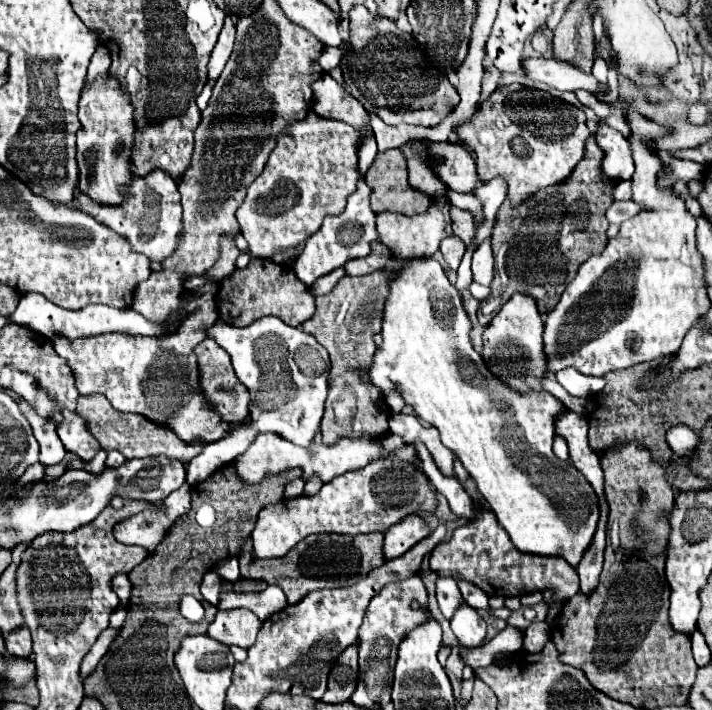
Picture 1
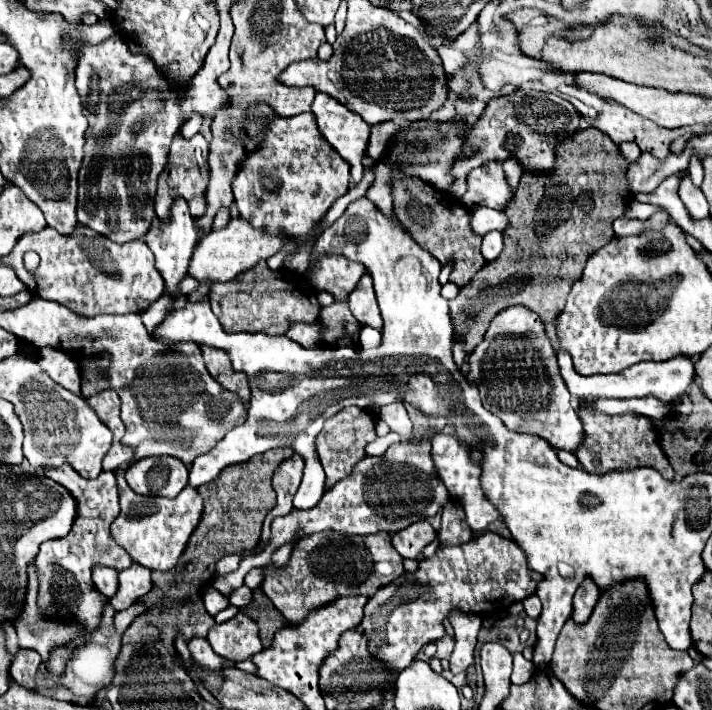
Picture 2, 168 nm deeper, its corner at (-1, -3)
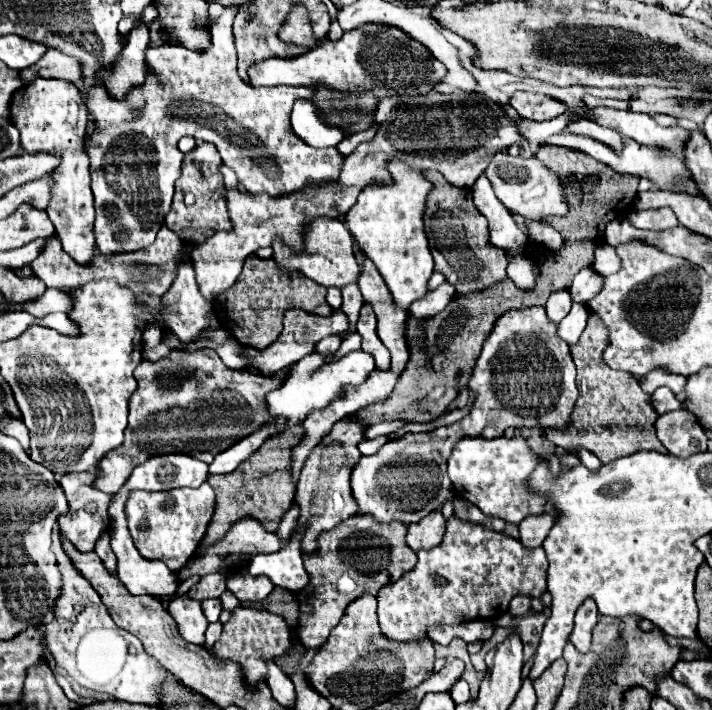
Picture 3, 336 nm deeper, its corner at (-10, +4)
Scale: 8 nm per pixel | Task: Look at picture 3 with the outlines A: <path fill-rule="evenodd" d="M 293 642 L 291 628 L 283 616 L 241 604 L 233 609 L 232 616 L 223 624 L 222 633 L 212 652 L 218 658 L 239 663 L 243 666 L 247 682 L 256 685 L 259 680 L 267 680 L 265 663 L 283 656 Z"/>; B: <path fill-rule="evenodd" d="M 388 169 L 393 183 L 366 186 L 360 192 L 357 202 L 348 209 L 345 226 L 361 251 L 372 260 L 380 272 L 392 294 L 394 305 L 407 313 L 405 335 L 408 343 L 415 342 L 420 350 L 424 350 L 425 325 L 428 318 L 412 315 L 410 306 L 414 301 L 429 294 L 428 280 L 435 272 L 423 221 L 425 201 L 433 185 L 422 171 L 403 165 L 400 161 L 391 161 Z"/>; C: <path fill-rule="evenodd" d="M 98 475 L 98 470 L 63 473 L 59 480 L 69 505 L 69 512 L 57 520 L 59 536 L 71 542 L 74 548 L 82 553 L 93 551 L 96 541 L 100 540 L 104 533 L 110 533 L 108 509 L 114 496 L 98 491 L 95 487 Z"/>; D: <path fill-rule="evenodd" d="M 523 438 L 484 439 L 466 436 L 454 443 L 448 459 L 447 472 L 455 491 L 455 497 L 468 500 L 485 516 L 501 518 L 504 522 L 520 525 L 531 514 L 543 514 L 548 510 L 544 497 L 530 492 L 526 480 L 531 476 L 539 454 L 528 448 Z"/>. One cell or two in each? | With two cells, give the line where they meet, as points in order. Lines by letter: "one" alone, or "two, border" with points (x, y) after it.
A: one
B: one
C: one
D: one

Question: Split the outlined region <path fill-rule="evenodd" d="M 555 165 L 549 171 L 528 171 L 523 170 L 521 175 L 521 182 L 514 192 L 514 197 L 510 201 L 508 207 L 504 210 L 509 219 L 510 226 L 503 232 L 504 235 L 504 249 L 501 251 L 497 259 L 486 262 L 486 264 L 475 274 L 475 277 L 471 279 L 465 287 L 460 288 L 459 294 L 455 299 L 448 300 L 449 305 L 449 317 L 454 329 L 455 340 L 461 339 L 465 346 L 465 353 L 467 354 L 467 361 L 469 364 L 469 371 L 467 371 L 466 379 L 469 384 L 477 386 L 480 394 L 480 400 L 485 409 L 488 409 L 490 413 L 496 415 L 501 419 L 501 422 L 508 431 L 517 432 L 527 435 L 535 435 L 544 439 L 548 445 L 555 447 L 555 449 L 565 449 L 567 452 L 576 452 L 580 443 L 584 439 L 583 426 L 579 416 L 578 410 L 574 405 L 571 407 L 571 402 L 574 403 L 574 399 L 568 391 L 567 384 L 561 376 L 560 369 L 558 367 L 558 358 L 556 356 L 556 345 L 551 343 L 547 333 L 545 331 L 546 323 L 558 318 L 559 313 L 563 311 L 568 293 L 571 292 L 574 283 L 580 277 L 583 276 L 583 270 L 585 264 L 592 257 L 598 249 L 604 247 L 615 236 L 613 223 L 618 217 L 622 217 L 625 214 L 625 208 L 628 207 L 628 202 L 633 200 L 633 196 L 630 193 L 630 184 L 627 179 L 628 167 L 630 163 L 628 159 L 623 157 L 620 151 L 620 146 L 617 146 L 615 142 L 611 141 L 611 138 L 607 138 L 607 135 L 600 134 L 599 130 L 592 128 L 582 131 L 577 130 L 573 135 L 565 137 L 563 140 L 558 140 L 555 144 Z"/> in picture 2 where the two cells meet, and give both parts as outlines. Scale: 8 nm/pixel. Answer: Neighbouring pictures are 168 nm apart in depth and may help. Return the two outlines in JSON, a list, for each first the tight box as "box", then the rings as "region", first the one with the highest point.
[{"box":[448,128,633,355],"region":[[[592,128],[577,130],[573,135],[555,144],[555,165],[549,171],[523,170],[521,182],[514,197],[504,210],[510,226],[503,232],[504,249],[497,259],[486,264],[465,287],[460,288],[455,299],[448,300],[449,317],[455,340],[461,339],[465,353],[470,355],[483,341],[489,324],[507,307],[523,305],[537,313],[544,324],[558,318],[563,311],[568,293],[583,276],[585,264],[598,249],[615,236],[613,223],[625,214],[628,202],[633,200],[627,179],[628,159],[623,157],[620,146]]]},{"box":[466,305,584,453],"region":[[[523,305],[507,307],[495,315],[483,339],[467,356],[469,371],[466,375],[468,383],[477,386],[483,407],[499,417],[508,431],[535,435],[555,449],[575,453],[584,439],[583,426],[577,415],[577,407],[571,407],[574,399],[561,376],[556,345],[547,337],[544,321],[537,313]]]}]

